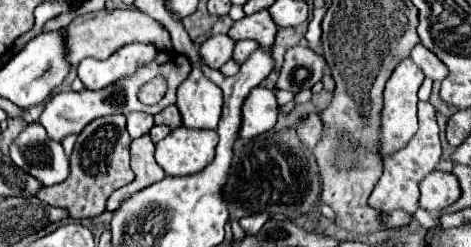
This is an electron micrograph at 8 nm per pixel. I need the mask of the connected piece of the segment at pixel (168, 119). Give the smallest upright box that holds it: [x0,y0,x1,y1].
[155,106,181,128]

